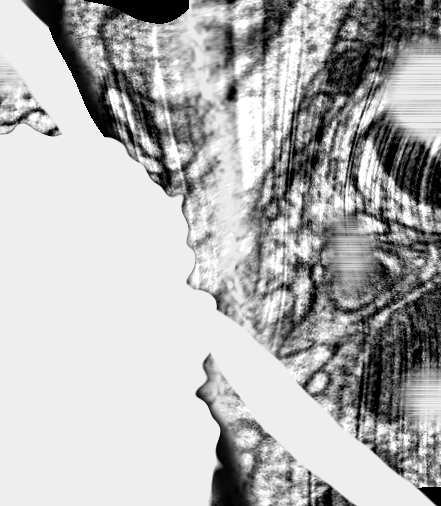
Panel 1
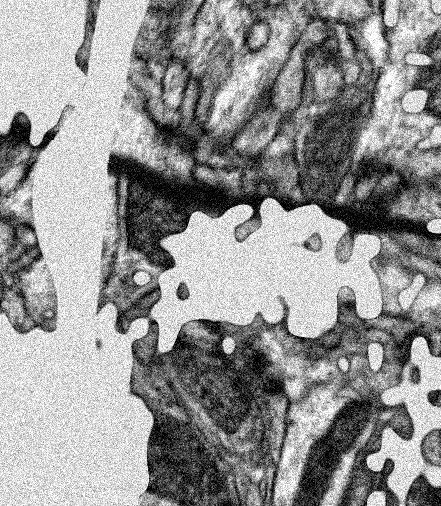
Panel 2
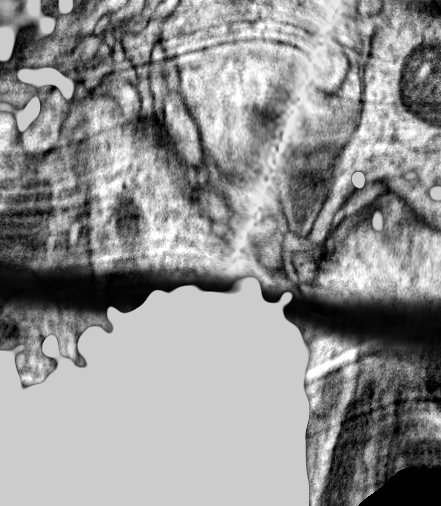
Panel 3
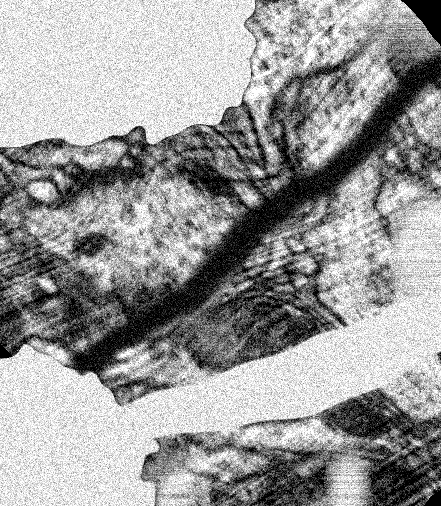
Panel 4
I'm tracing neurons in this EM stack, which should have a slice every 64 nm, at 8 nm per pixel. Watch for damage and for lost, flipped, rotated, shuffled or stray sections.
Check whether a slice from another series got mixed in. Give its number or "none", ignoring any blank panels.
none

